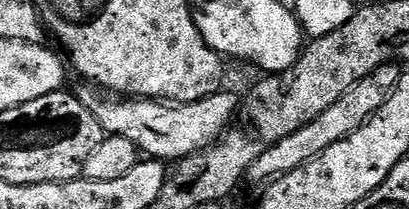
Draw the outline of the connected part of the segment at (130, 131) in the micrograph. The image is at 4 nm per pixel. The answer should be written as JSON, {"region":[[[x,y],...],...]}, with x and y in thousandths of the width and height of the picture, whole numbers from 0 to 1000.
{"region":[[[203,402],[188,431],[188,464],[247,593],[254,646],[296,651],[315,670],[362,761],[401,785],[425,785],[440,756],[472,746],[494,718],[509,718],[528,670],[567,598],[565,560],[577,560],[589,488],[567,445],[516,450],[479,488],[421,498],[374,469],[315,469],[254,440],[230,407]]]}

